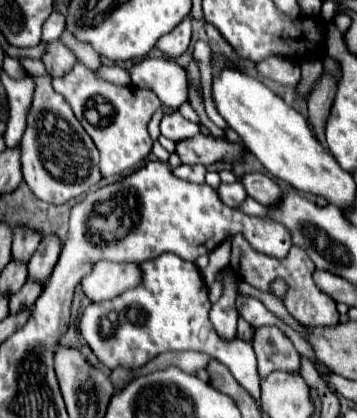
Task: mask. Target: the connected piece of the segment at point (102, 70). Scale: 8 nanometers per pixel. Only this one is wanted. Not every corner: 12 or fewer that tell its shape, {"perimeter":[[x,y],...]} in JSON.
{"perimeter":[[101,65],[95,73],[115,85],[129,85],[129,73],[117,65]]}

